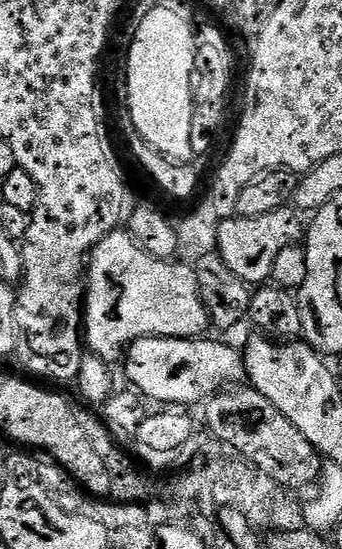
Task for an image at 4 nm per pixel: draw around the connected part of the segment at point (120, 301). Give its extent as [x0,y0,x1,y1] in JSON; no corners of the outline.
[84,231,211,363]

